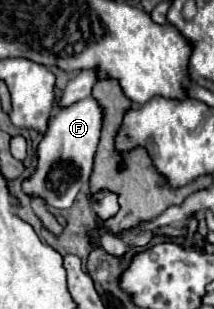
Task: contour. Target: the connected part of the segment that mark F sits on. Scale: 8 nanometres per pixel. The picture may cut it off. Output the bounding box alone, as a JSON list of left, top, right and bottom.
[22,96,104,208]

